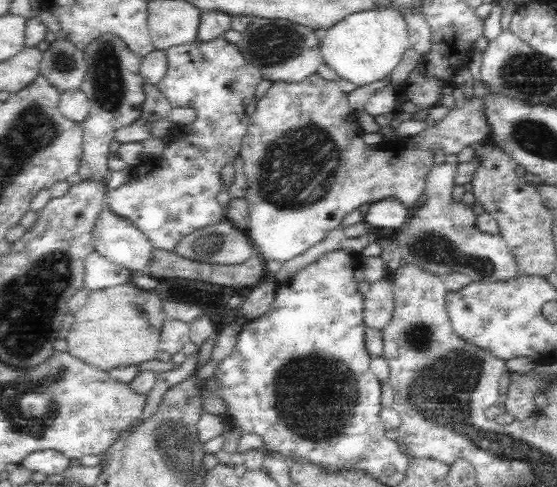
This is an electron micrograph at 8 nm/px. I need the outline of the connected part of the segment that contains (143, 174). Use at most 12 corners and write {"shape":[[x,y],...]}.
{"shape":[[223,36],[165,50],[196,120],[108,192],[153,248],[226,219],[263,78]]}

